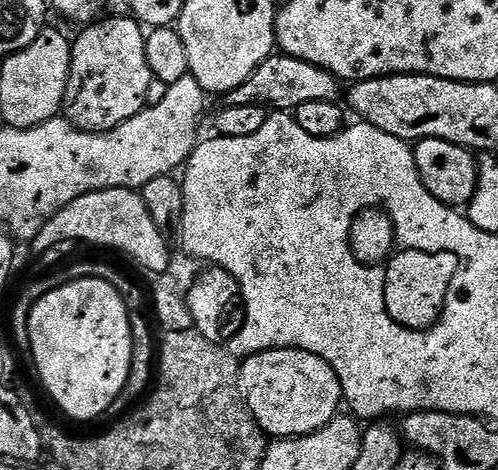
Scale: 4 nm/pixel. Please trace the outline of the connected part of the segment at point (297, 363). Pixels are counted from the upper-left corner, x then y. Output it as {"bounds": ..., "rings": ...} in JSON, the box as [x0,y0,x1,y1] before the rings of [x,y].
{"bounds":[240,348,344,438],"rings":[[[275,348],[247,357],[240,366],[240,382],[244,385],[244,401],[269,438],[308,436],[317,432],[337,416],[344,400],[338,374],[334,374],[330,362],[297,348]]]}

